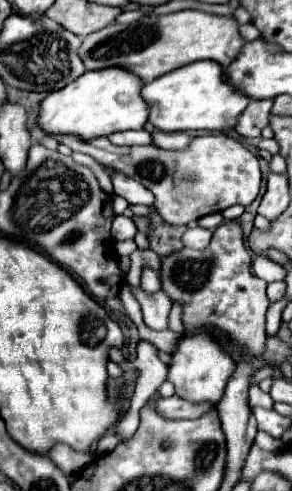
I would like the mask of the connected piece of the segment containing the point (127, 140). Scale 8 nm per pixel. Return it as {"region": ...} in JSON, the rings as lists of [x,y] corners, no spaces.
{"region":[[[145,128],[143,130],[119,132],[115,136],[109,136],[109,140],[117,146],[149,146],[149,144],[153,144],[153,136]]]}

